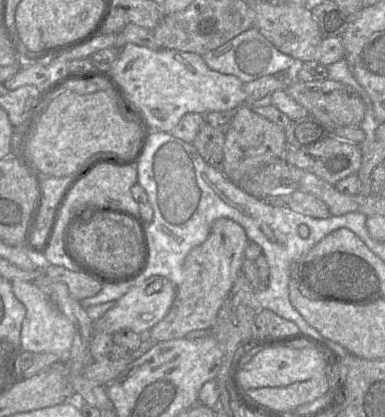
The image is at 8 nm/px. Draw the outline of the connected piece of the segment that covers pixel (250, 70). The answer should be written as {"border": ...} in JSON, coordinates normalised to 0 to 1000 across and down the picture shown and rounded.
{"border":[[[660,62],[569,115],[543,122],[527,132],[527,139],[545,165],[577,177],[608,180],[634,199],[725,170],[766,165],[766,141],[714,115]]]}

